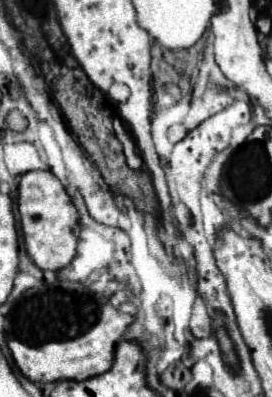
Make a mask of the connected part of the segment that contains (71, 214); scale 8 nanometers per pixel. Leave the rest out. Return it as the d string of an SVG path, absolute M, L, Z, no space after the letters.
M26 172L18 186L18 210L24 232L26 250L32 262L42 270L62 270L76 256L76 244L80 238L80 216L64 190L62 182L52 172Z

